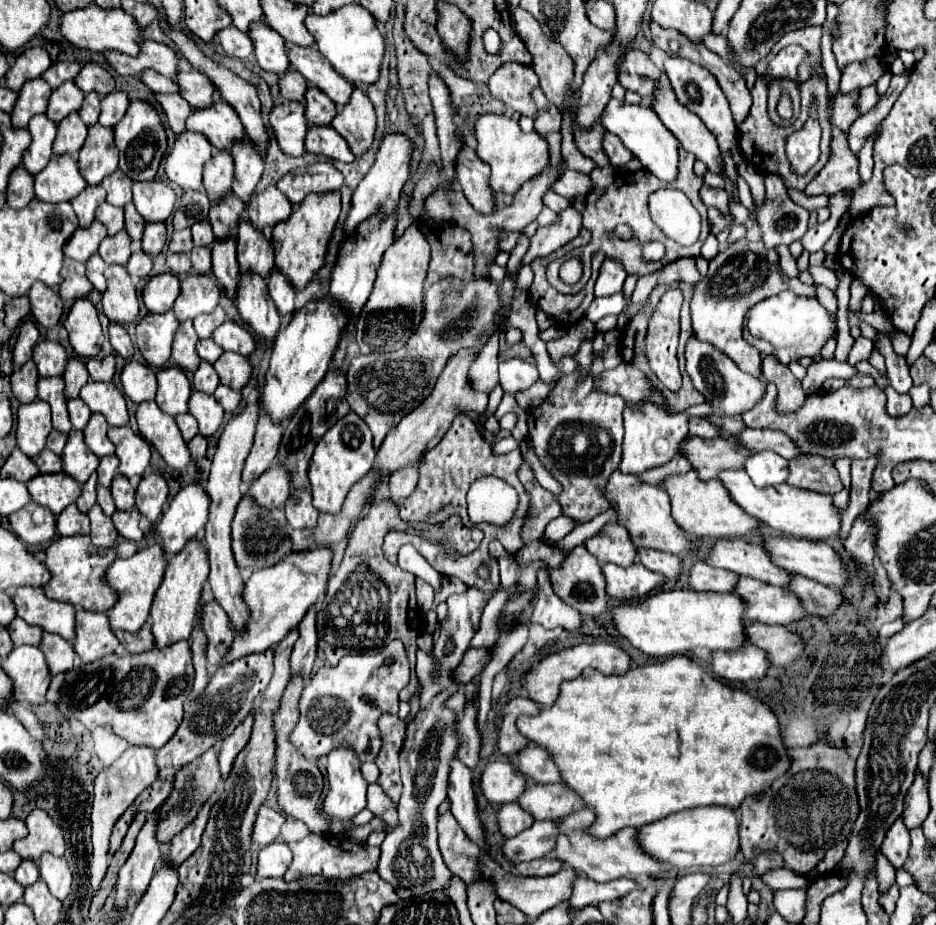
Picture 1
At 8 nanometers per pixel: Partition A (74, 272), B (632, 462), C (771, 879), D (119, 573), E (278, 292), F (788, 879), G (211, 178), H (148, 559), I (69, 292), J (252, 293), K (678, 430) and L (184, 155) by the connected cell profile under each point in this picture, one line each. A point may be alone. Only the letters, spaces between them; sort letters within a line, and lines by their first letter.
A I
B K
C F
D H
E
G
J
L

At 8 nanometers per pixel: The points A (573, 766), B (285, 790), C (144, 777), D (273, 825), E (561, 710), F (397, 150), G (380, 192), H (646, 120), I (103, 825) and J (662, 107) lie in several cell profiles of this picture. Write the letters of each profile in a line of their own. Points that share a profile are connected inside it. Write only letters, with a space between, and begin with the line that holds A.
A E
B
C I
D
F G
H
J

